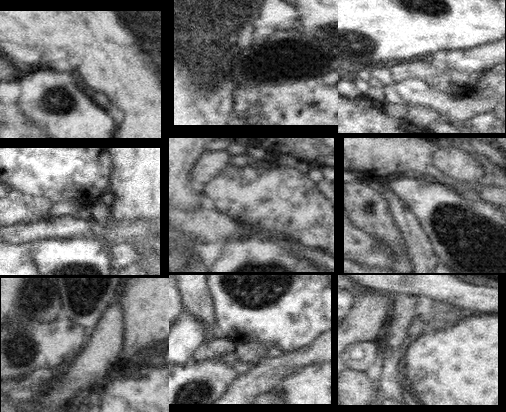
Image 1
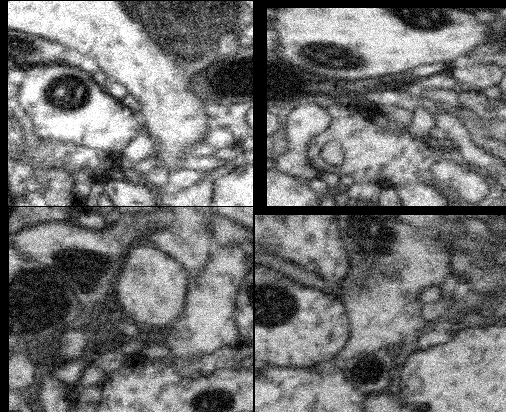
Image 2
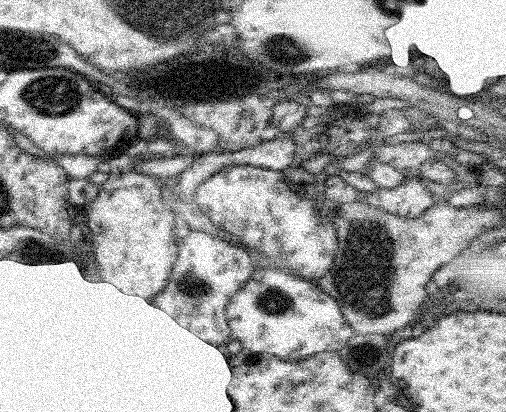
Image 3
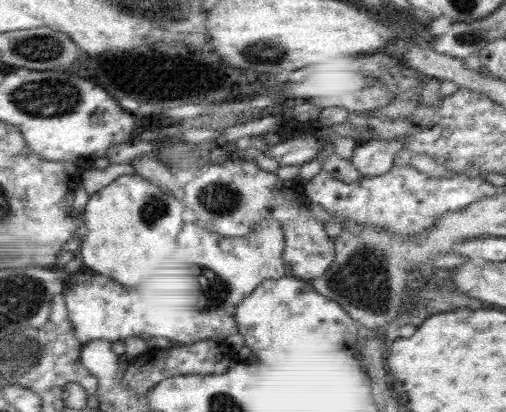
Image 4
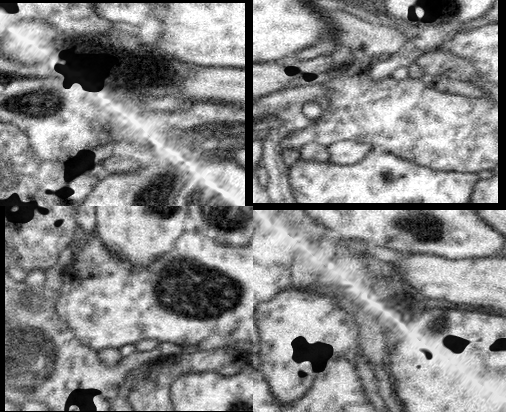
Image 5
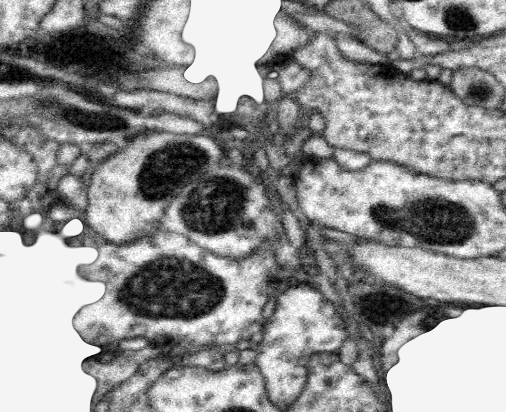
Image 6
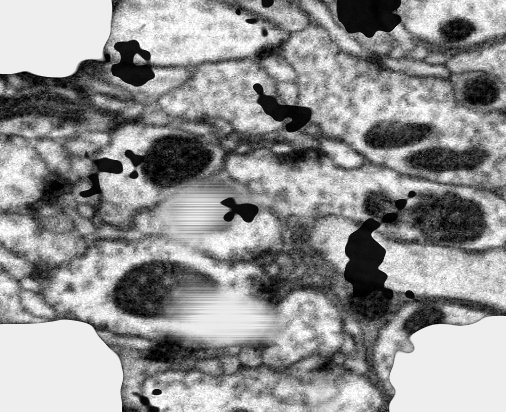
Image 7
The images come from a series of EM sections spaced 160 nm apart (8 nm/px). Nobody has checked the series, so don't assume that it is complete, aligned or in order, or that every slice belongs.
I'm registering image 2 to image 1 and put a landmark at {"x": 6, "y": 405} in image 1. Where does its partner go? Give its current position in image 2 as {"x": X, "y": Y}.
{"x": 14, "y": 403}

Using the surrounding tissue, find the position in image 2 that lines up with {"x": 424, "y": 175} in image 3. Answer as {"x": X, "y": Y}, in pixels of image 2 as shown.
{"x": 437, "y": 182}

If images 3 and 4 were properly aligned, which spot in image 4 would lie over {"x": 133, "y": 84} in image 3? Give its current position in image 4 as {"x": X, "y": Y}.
{"x": 133, "y": 84}

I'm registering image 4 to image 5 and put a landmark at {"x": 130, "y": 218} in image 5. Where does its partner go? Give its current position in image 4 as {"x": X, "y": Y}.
{"x": 119, "y": 215}

